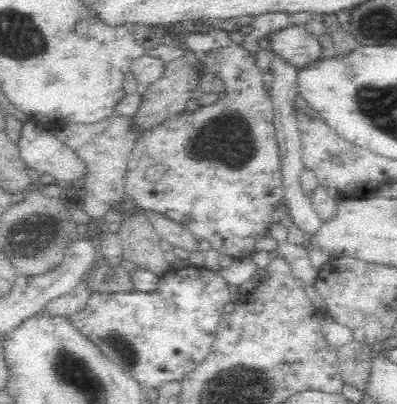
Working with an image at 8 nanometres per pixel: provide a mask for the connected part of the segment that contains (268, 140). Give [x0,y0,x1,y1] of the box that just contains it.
[126,28,284,257]

